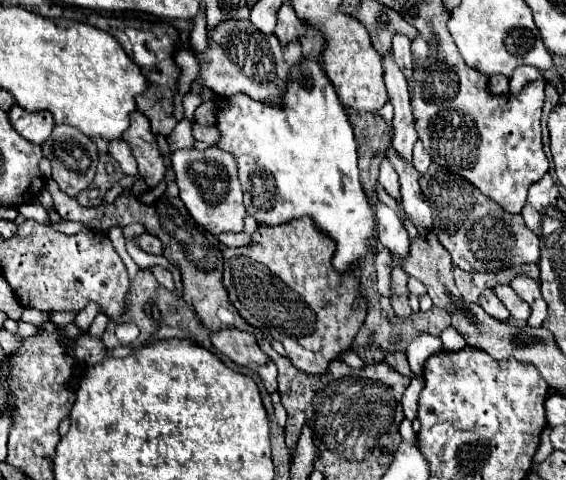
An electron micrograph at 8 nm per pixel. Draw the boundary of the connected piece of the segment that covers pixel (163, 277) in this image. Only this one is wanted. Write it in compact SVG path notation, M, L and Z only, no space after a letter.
M153 265L153 267L149 267L149 271L159 281L159 285L163 285L169 291L175 291L175 283L173 283L173 277L171 277L171 271L169 269L165 269L161 265Z

